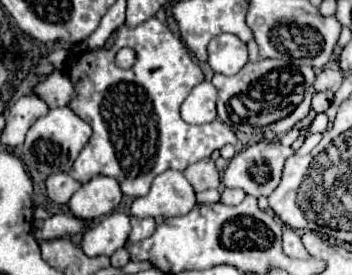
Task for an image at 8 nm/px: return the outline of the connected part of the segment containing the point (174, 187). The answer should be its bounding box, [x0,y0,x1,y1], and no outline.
[132,171,196,217]

